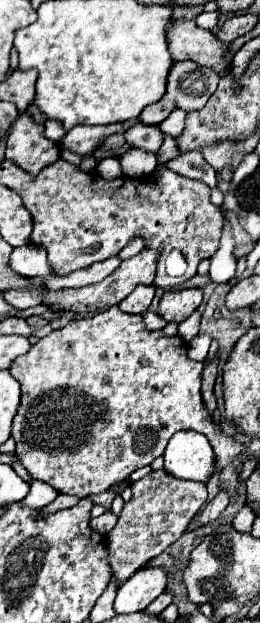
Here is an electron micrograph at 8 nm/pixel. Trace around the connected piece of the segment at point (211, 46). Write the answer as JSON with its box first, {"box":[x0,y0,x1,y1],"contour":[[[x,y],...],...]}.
{"box":[167,19,229,75],"contour":[[[173,19],[167,23],[167,47],[173,61],[193,59],[199,65],[213,67],[221,75],[229,73],[229,67],[223,63],[223,53],[227,49],[211,31],[199,29],[195,21]]]}

